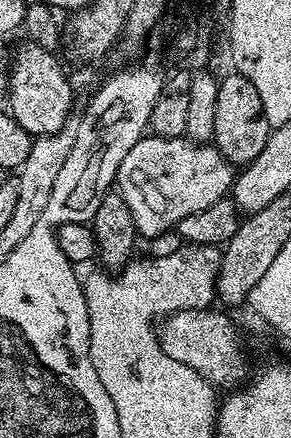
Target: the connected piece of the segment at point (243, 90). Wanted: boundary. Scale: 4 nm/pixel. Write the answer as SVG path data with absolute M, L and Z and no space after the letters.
M230 71L218 83L218 94L216 95L216 123L214 124L214 136L212 144L231 165L245 167L251 165L264 151L264 147L270 138L271 125L264 115L264 103L260 103L260 91L244 79L237 71Z

